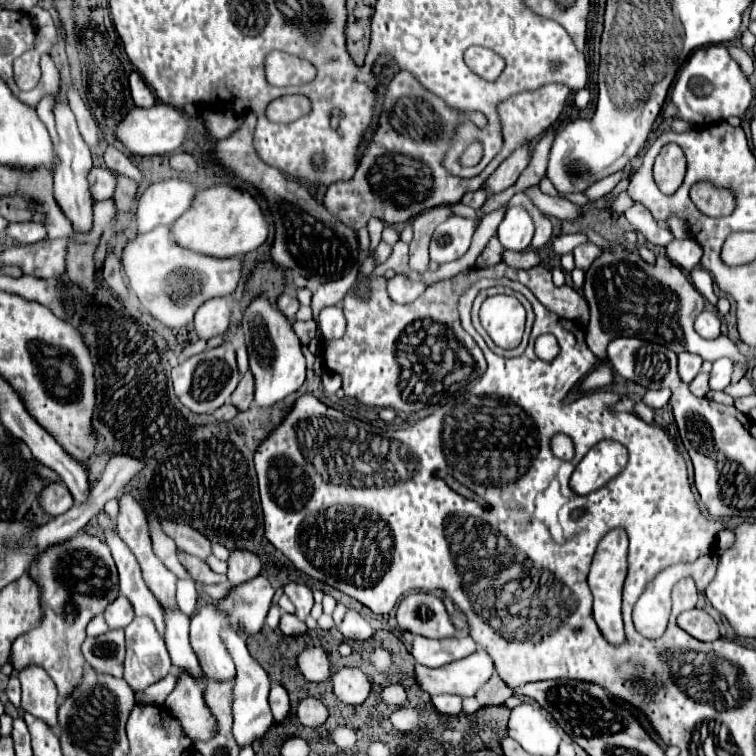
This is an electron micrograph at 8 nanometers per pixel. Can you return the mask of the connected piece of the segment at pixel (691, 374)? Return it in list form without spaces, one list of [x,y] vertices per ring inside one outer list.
[[[679,353],[679,377],[685,383],[691,383],[695,379],[695,375],[701,371],[701,363],[703,359],[699,355],[691,355],[691,353]]]

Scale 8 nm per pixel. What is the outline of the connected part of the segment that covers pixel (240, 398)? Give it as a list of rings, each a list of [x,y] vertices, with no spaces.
[[[247,371],[247,373],[241,377],[235,393],[231,395],[231,403],[233,403],[239,411],[247,411],[249,405],[251,405],[251,401],[253,401],[253,377],[251,377],[251,371]]]

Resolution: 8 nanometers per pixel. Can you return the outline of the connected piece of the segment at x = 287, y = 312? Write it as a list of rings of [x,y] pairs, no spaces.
[[[281,295],[277,299],[277,309],[287,317],[287,321],[295,321],[295,313],[299,309],[299,301],[291,295]]]

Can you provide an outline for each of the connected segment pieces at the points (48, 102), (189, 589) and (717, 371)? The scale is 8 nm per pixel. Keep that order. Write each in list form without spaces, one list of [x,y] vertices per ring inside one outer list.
[[[43,97],[43,99],[37,103],[37,115],[39,115],[39,119],[47,125],[53,141],[57,141],[57,137],[55,137],[55,119],[53,119],[53,103],[55,103],[53,97]]]
[[[179,579],[179,583],[177,583],[177,603],[179,603],[179,609],[187,617],[195,615],[197,599],[199,599],[199,593],[197,593],[195,581],[193,579]]]
[[[721,357],[713,363],[713,369],[711,369],[711,377],[709,377],[709,387],[713,391],[723,391],[729,381],[731,381],[731,373],[733,373],[733,361],[727,359],[727,357]]]

